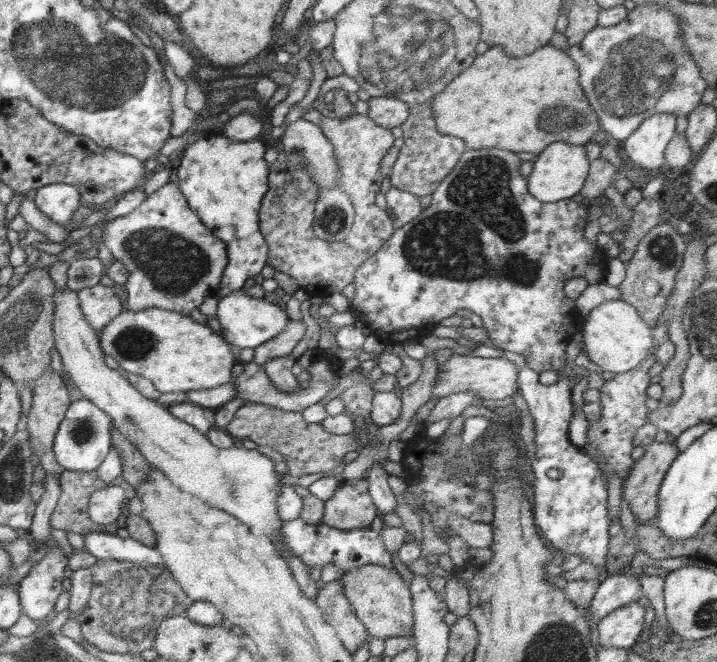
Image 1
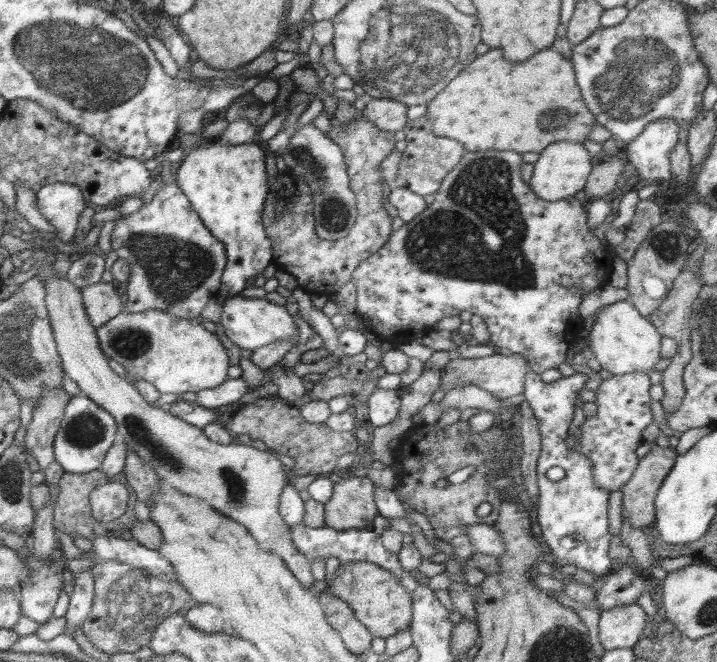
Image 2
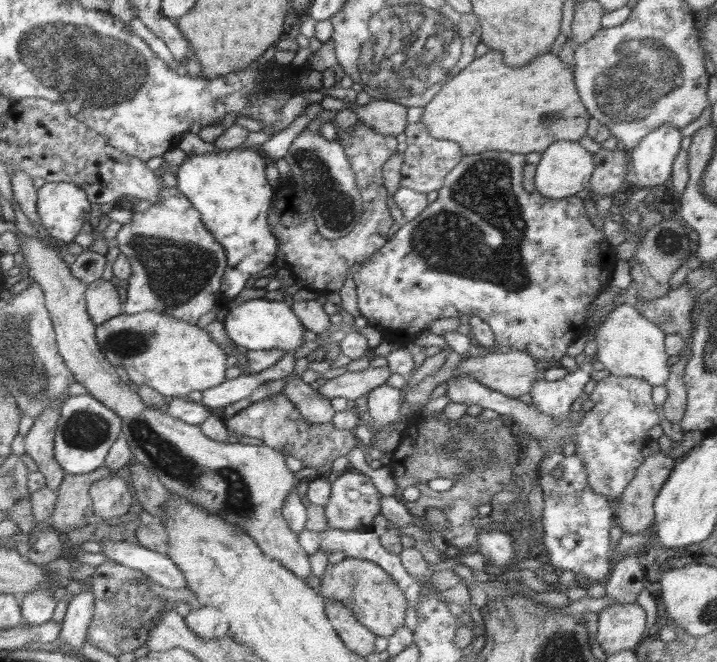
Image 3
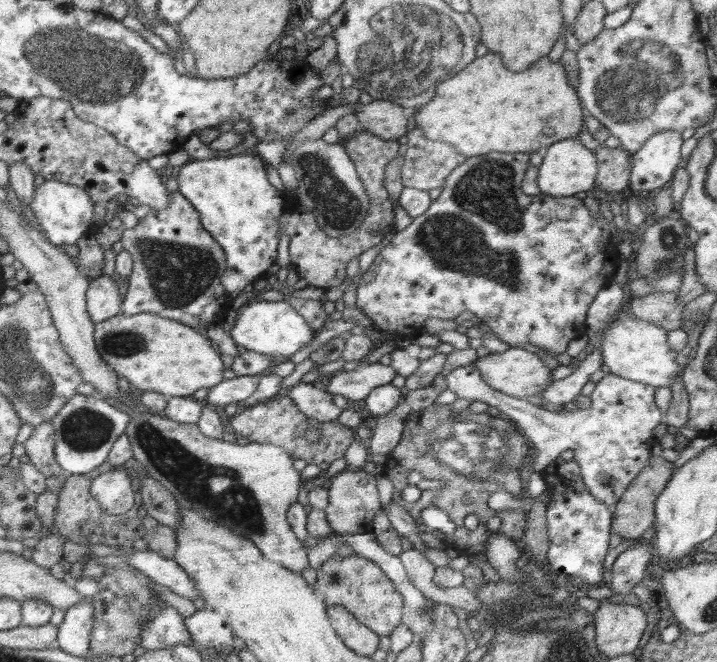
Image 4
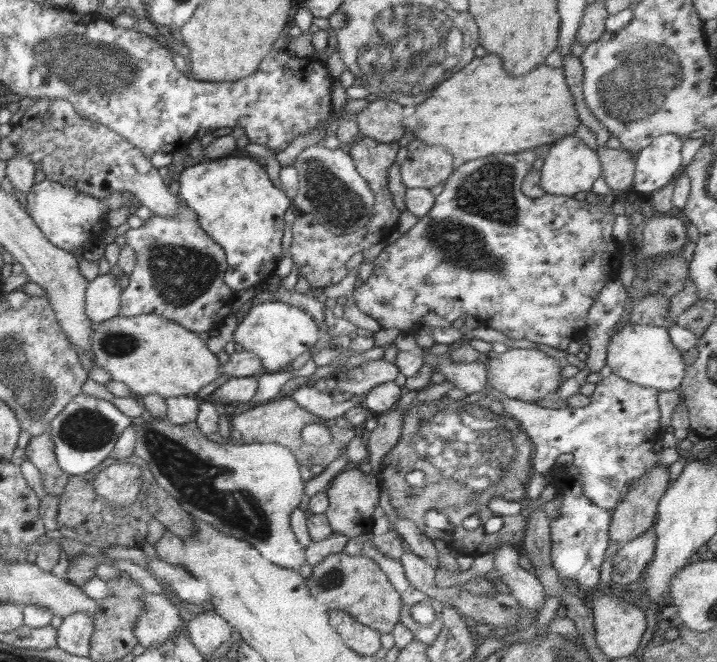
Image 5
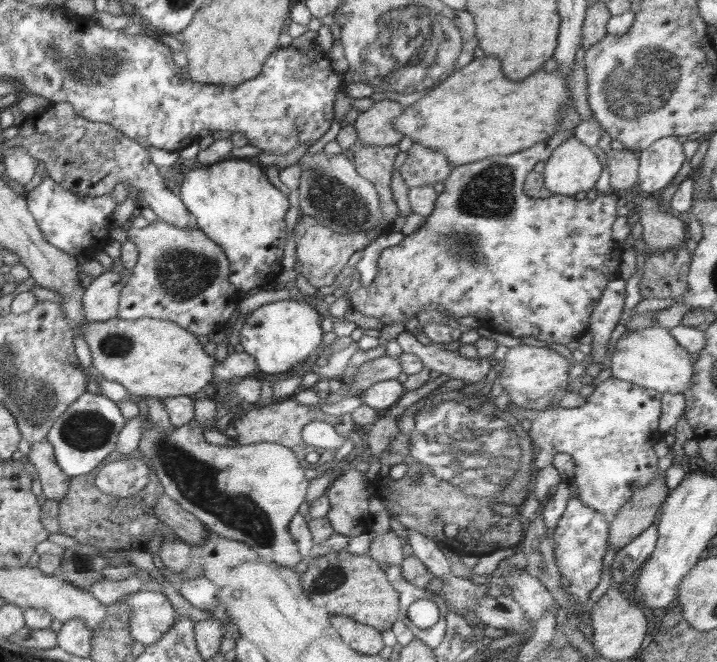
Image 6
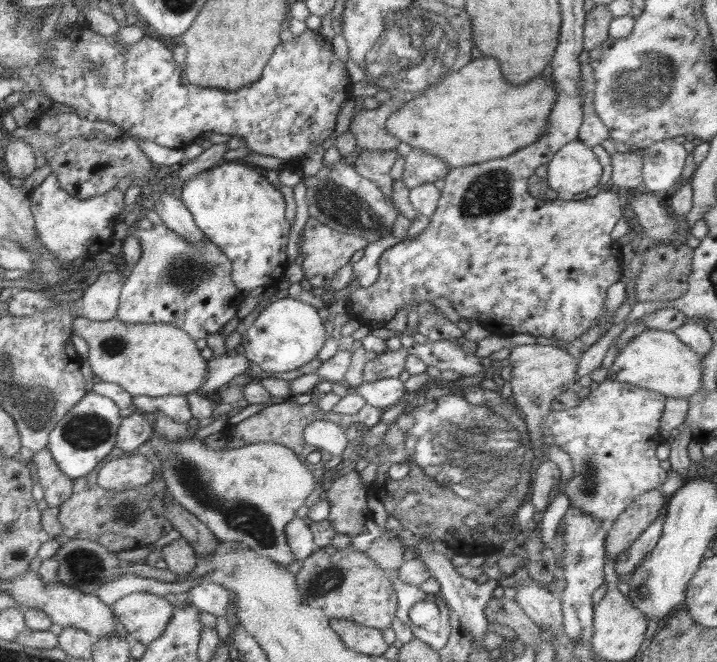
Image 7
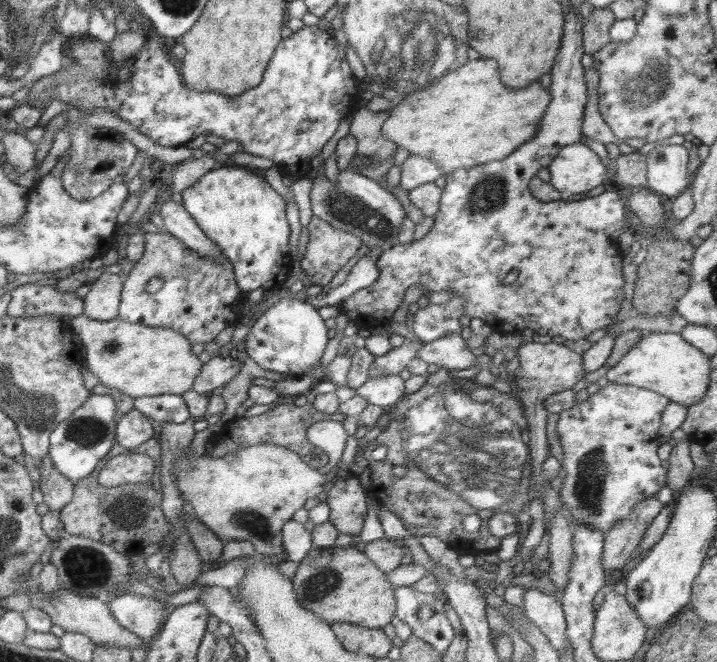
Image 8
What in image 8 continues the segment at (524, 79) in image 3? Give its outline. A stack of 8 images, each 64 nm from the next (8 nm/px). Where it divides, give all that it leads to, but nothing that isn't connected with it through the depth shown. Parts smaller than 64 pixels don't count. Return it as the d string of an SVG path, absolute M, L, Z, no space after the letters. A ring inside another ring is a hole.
M469 60L467 64L457 70L445 72L443 76L442 82L425 86L422 90L414 91L414 94L398 99L382 125L382 136L400 148L406 148L410 155L416 154L434 160L434 164L445 175L453 174L454 170L506 158L514 148L536 134L542 115L546 113L544 110L550 102L550 92L546 92L538 82L516 92L504 88L500 84L494 60Z

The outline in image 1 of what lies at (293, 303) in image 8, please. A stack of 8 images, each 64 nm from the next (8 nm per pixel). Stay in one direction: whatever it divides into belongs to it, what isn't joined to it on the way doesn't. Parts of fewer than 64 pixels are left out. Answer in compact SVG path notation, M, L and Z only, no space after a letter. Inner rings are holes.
M236 290L220 297L215 315L222 326L223 338L241 349L255 349L260 344L272 340L290 322L288 315L286 315L286 310L282 310L278 304L266 301L262 297L255 298L250 296L244 290Z

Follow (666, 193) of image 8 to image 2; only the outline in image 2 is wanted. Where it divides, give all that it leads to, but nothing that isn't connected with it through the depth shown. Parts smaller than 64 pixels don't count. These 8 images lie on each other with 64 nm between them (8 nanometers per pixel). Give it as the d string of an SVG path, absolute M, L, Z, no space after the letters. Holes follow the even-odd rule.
M662 118L647 124L638 138L623 145L638 180L651 184L670 179L670 154L678 144L678 132L680 126L677 122Z

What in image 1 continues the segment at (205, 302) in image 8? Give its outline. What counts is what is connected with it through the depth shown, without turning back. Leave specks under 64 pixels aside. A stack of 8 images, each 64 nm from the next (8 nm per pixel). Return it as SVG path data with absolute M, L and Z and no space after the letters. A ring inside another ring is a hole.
M168 182L142 201L142 204L127 216L114 218L102 223L103 242L113 256L128 269L129 276L124 288L128 292L126 308L128 311L155 308L172 310L178 314L189 316L190 312L200 309L206 298L216 295L219 284L228 262L226 242L208 230L204 223L188 205L186 197L173 182Z

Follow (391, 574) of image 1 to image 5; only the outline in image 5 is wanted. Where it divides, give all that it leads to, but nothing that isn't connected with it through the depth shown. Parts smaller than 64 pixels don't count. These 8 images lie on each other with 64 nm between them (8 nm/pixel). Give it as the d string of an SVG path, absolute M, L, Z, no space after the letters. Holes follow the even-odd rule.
M344 552L330 554L312 567L312 574L305 578L310 594L330 610L342 610L360 624L370 626L380 634L388 634L400 622L403 607L400 593L390 584L386 573L366 556L348 556Z

